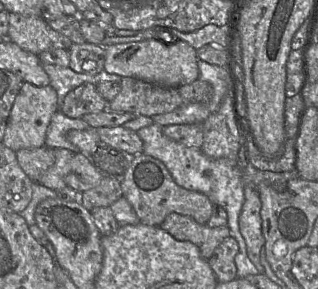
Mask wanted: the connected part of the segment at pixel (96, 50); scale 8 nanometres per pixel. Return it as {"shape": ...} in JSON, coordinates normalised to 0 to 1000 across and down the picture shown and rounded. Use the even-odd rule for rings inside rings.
{"shape":[[[267,145],[233,152],[214,173],[217,232],[242,253],[302,260],[327,242],[330,166],[318,156]]]}

